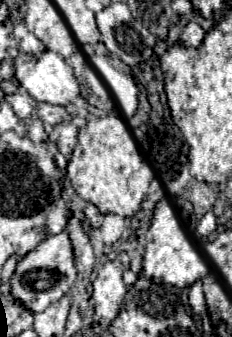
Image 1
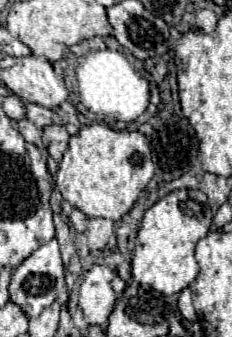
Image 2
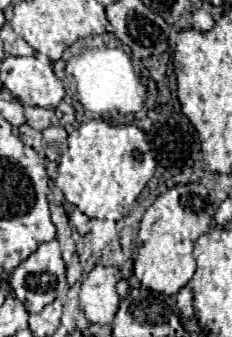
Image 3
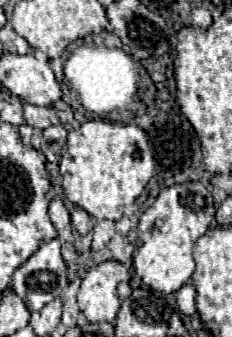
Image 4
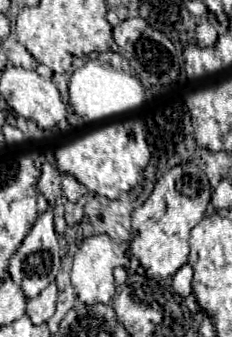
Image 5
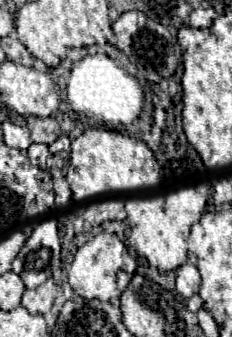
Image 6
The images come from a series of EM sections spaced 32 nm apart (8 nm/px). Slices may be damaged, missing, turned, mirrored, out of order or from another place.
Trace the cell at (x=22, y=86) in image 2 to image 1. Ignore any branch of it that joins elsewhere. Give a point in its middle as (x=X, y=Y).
(x=47, y=77)

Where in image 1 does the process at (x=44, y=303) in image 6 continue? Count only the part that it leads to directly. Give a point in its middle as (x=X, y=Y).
(x=51, y=324)

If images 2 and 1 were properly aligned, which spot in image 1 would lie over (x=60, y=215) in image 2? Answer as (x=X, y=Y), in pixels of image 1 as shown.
(x=73, y=208)

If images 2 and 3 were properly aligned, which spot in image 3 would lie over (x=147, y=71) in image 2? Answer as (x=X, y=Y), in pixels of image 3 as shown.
(x=146, y=67)

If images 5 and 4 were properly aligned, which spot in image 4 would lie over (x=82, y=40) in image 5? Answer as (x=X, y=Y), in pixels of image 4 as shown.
(x=76, y=23)

